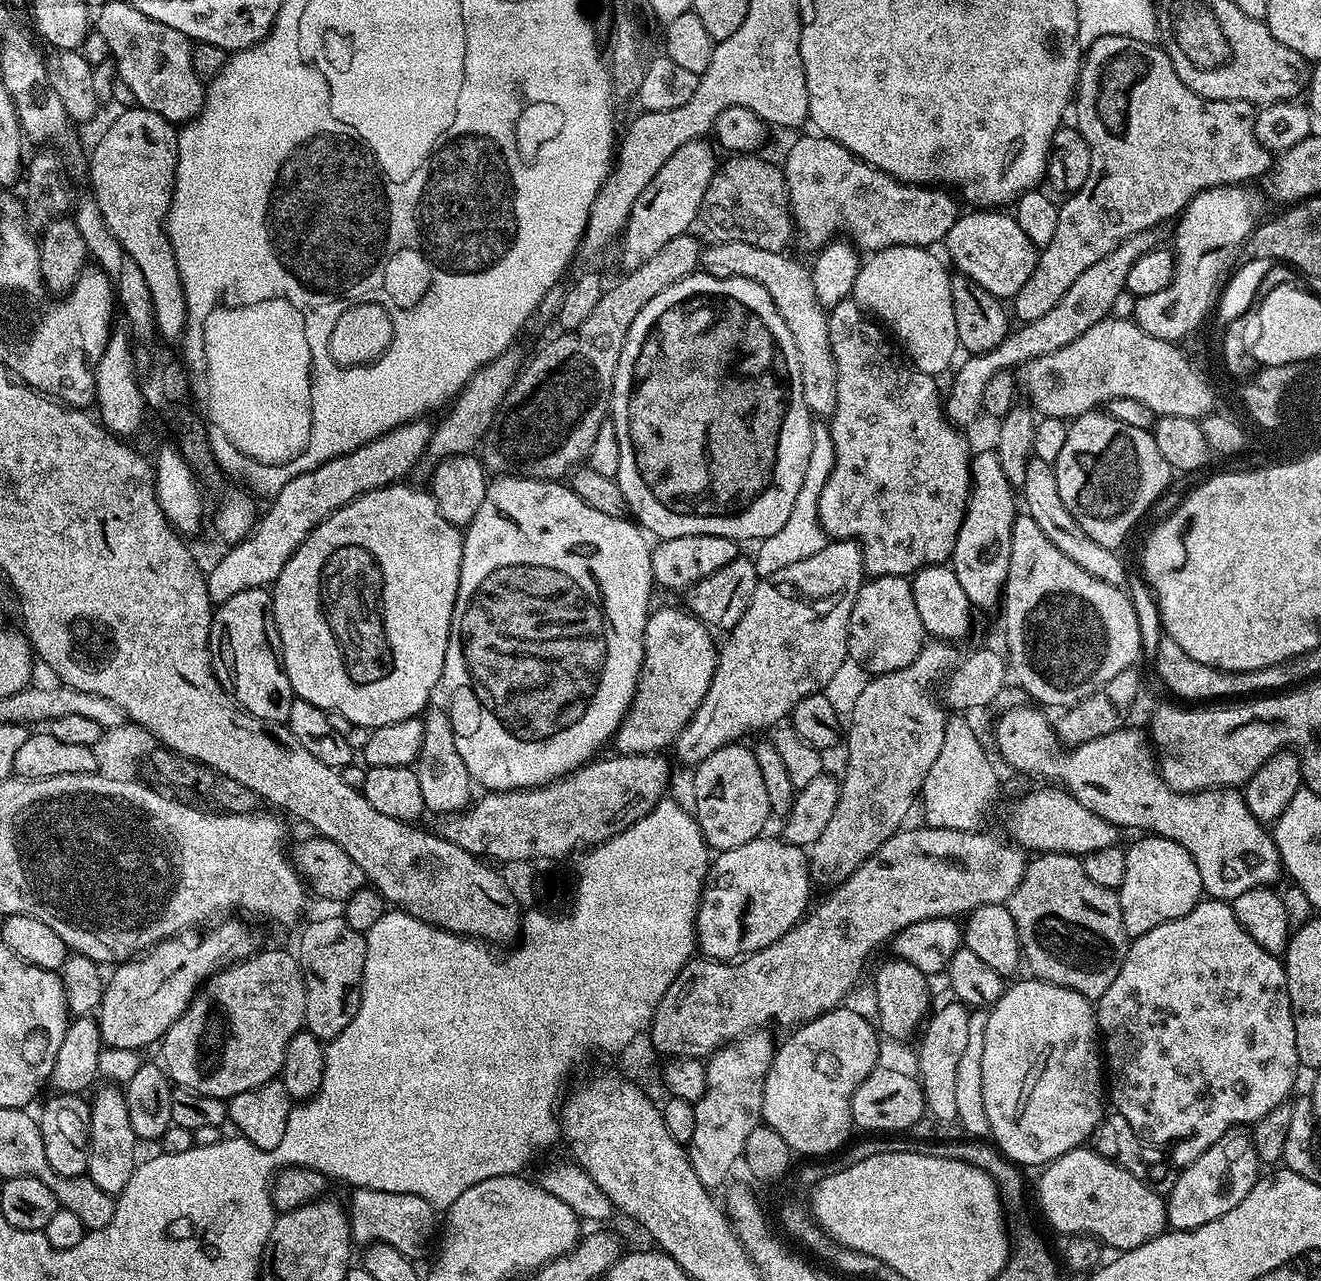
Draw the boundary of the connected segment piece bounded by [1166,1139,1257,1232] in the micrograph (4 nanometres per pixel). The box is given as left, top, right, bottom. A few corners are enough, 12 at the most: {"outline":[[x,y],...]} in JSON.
{"outline":[[1227,1139],[1179,1169],[1169,1229],[1222,1218],[1257,1177]]}

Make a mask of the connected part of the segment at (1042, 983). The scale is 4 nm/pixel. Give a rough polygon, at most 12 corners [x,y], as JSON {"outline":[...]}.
{"outline":[[1017,979],[984,1020],[990,1136],[1017,1166],[1106,1112],[1093,1001]]}

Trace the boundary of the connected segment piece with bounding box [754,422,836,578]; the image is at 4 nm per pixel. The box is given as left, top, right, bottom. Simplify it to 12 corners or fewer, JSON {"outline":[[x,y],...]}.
{"outline":[[812,427],[809,465],[794,510],[759,543],[759,577],[828,543],[821,492],[836,465],[831,429]]}

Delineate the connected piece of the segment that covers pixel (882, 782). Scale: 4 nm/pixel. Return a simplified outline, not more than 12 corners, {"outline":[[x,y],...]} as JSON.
{"outline":[[925,643],[852,704],[810,875],[853,876],[917,807],[962,652]]}

